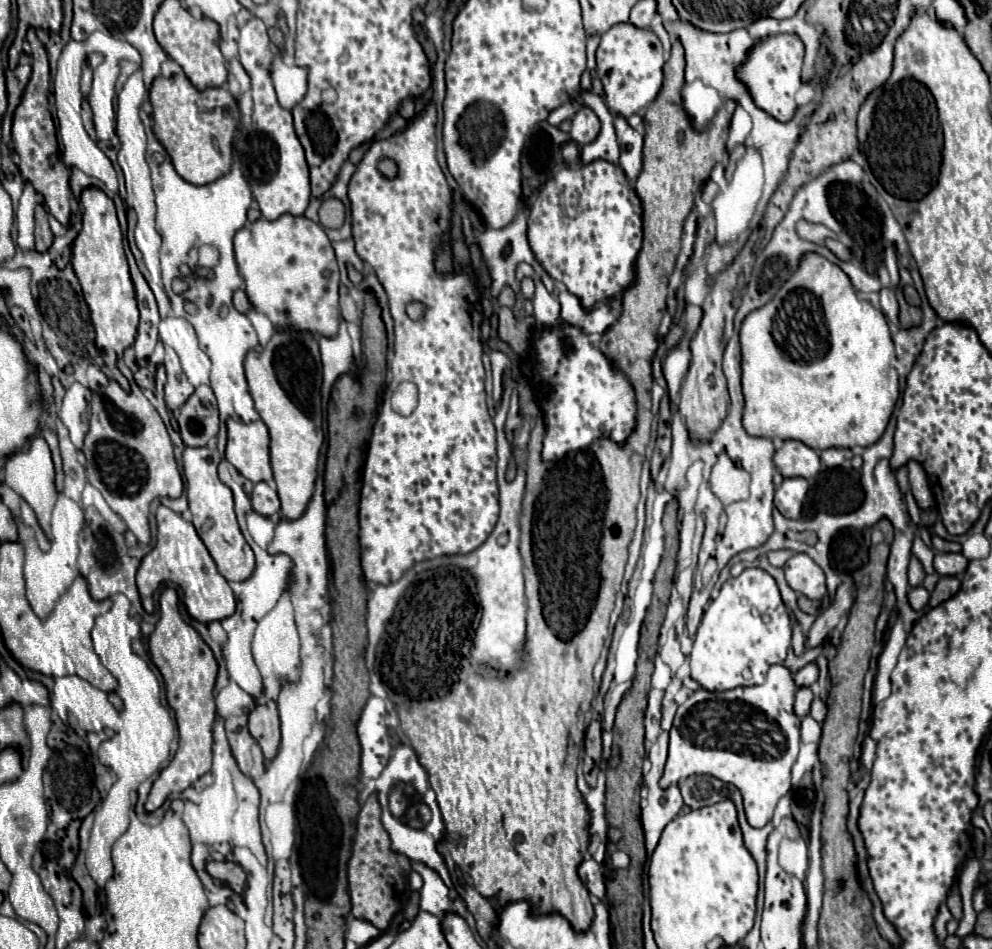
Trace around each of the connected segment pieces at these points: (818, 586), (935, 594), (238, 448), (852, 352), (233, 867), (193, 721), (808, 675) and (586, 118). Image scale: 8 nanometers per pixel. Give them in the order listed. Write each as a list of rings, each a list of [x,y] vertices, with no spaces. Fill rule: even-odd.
[[[794,554],[784,564],[786,582],[794,592],[808,596],[810,600],[822,600],[826,596],[826,578],[822,568],[806,554]]]
[[[942,576],[942,578],[938,580],[938,584],[936,584],[936,588],[934,588],[932,594],[930,594],[928,606],[930,606],[930,608],[936,608],[938,604],[942,604],[942,602],[948,600],[950,596],[954,596],[954,594],[958,592],[958,588],[960,588],[960,580],[958,580],[956,576]]]
[[[228,418],[226,426],[228,426],[226,460],[252,482],[260,480],[272,482],[266,424],[262,420],[246,424],[242,420]]]
[[[806,252],[796,272],[778,288],[776,296],[744,318],[740,346],[744,392],[742,424],[750,436],[800,440],[820,452],[826,448],[866,448],[884,434],[900,394],[890,328],[884,312],[860,300],[846,272],[828,258]]]
[[[208,860],[206,864],[206,872],[210,876],[216,876],[220,880],[226,880],[226,884],[234,890],[234,892],[242,892],[244,890],[244,882],[246,882],[246,872],[240,864],[232,862],[232,860],[224,860],[224,862],[216,862],[216,860]]]
[[[166,588],[160,596],[160,620],[150,636],[150,656],[166,684],[166,698],[170,708],[176,712],[178,732],[180,732],[180,748],[172,762],[160,772],[150,790],[146,810],[158,810],[166,796],[176,794],[192,786],[200,776],[204,776],[212,766],[212,722],[216,720],[214,706],[214,680],[218,672],[216,658],[208,644],[200,638],[200,634],[182,620],[178,610],[178,594],[174,588]]]
[[[810,662],[808,666],[804,666],[802,670],[798,670],[796,674],[794,674],[794,684],[796,684],[796,688],[808,688],[810,684],[814,684],[818,680],[818,668],[816,668],[816,664],[814,662]]]
[[[582,106],[574,118],[572,118],[572,128],[570,128],[570,138],[578,144],[578,146],[584,146],[584,144],[590,144],[596,140],[596,136],[600,134],[600,120],[598,116],[594,114],[592,108],[588,106]]]

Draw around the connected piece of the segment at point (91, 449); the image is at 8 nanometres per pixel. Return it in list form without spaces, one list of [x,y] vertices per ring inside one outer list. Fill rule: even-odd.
[[[120,362],[120,370],[130,380],[130,392],[122,390],[114,380],[110,380],[106,386],[100,386],[98,392],[92,392],[90,430],[86,434],[82,452],[88,460],[86,474],[90,484],[98,488],[108,506],[122,516],[126,528],[134,532],[138,542],[148,544],[150,502],[158,496],[178,498],[184,490],[184,484],[174,458],[172,440],[160,414],[142,394],[124,362]]]

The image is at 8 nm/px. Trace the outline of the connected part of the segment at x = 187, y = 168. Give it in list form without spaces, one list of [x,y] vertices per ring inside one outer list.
[[[176,74],[172,78],[158,76],[150,88],[150,102],[152,102],[152,122],[154,122],[152,130],[154,130],[156,138],[160,140],[160,144],[166,148],[166,152],[170,154],[176,172],[184,180],[188,180],[190,184],[202,186],[202,184],[210,184],[210,182],[218,180],[220,176],[224,176],[230,170],[232,136],[240,122],[240,112],[238,112],[236,98],[228,90],[224,90],[224,88],[196,90],[184,74]]]

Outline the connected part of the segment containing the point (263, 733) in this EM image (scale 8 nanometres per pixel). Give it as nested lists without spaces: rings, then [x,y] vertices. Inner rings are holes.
[[[270,700],[266,704],[256,704],[248,714],[248,728],[254,740],[260,744],[264,758],[274,758],[280,744],[280,722],[276,702]]]

